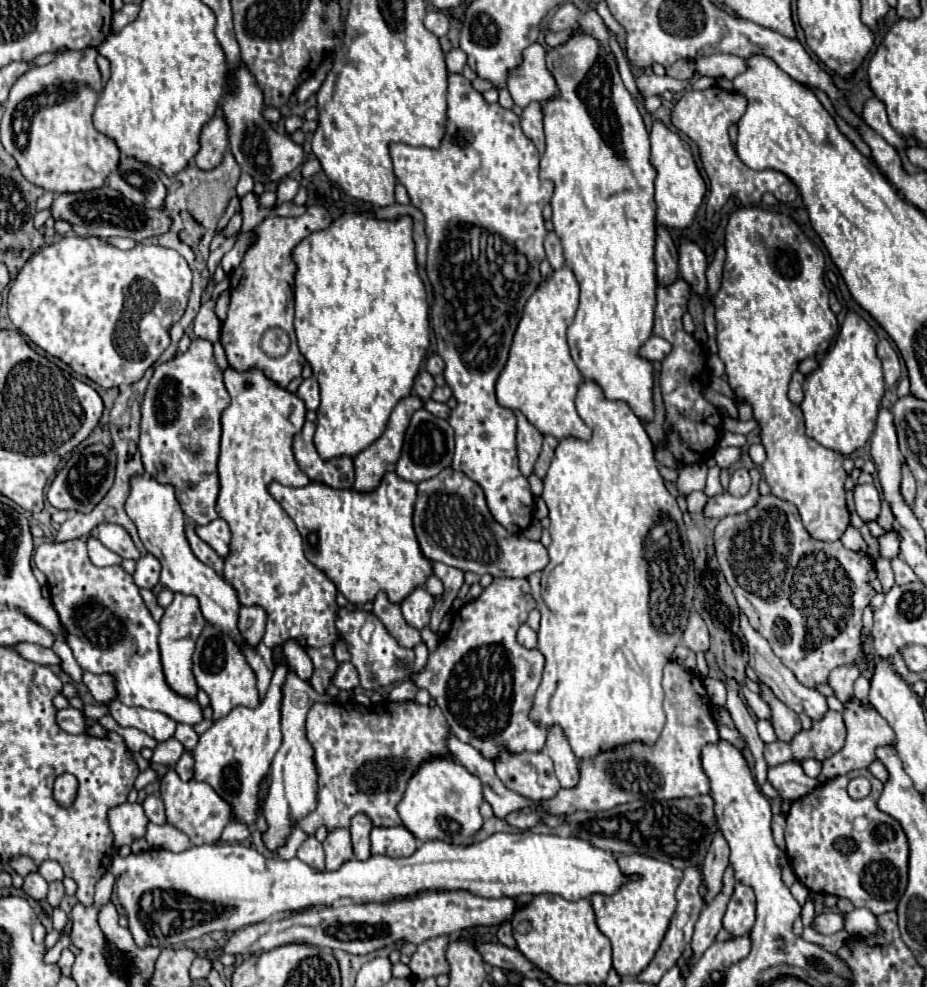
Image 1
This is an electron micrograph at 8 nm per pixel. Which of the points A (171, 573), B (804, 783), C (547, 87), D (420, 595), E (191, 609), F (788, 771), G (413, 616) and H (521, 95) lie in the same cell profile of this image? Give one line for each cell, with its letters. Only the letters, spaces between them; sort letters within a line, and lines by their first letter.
A
B F
C H
D G
E

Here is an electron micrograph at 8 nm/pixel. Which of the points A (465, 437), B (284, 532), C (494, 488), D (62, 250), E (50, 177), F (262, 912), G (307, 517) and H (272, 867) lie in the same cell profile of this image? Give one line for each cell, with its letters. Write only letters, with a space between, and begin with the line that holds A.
A C
B
D
E
F H
G

